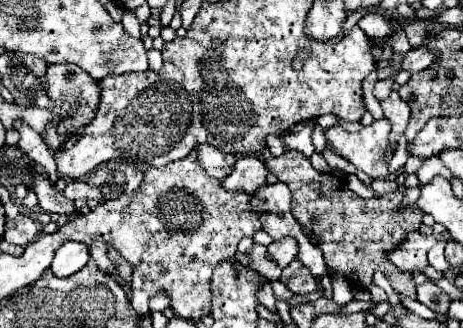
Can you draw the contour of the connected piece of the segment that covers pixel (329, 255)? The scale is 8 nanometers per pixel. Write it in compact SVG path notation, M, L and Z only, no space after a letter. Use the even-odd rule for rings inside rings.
M264 150L262 156L268 172L276 174L276 178L290 188L292 214L302 228L318 238L316 246L322 250L328 270L344 272L346 282L356 290L370 290L370 286L374 286L372 276L376 270L380 270L390 280L394 292L416 300L416 284L412 280L412 274L398 270L388 260L386 252L396 246L400 248L408 234L420 230L422 212L416 206L416 200L420 196L419 187L408 188L405 193L392 192L390 196L382 198L364 199L344 188L346 184L342 176L316 172L310 160L296 150L288 150L278 158ZM398 205L402 206L400 212L397 211Z

